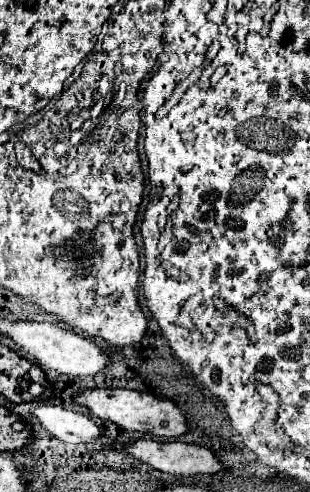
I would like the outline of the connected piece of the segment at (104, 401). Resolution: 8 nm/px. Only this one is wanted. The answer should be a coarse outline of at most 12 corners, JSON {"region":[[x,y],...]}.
{"region":[[129,389],[73,397],[121,429],[177,439],[187,415],[169,399]]}

